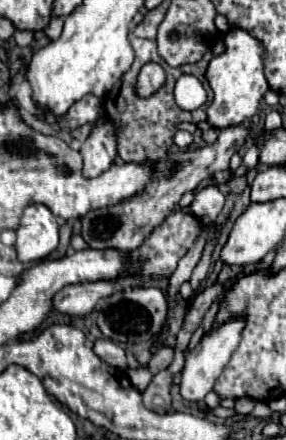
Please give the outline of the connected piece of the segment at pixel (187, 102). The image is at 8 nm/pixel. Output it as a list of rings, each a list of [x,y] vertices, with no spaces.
[[[181,75],[177,79],[177,85],[175,85],[175,101],[181,109],[193,111],[207,101],[207,93],[197,77]]]

